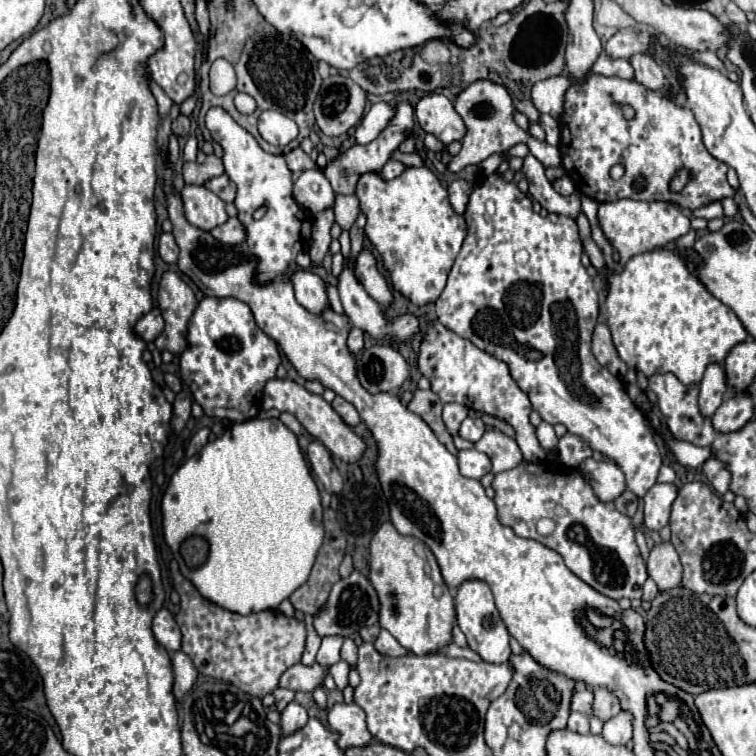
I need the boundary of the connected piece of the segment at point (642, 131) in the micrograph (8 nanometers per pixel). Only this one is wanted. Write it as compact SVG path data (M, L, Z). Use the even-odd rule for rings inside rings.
M591 74L585 84L571 86L565 94L565 112L561 116L561 158L565 174L575 182L577 190L597 202L613 202L617 198L637 198L637 200L675 200L681 208L697 210L701 206L707 206L715 200L723 200L727 196L735 196L735 190L727 182L727 164L721 164L717 158L713 158L703 140L701 140L701 128L697 120L693 118L693 112L689 108L681 108L675 102L661 98L661 94L653 94L653 90L645 90L637 80L623 80L623 78L609 78L601 74ZM619 104L629 104L635 110L633 120L625 120ZM615 164L623 164L625 174L619 180L613 180L609 176L609 170ZM687 168L691 174L691 180L681 192L671 192L669 184L671 178L677 174L677 170ZM643 176L645 188L643 192L635 192L635 180Z

